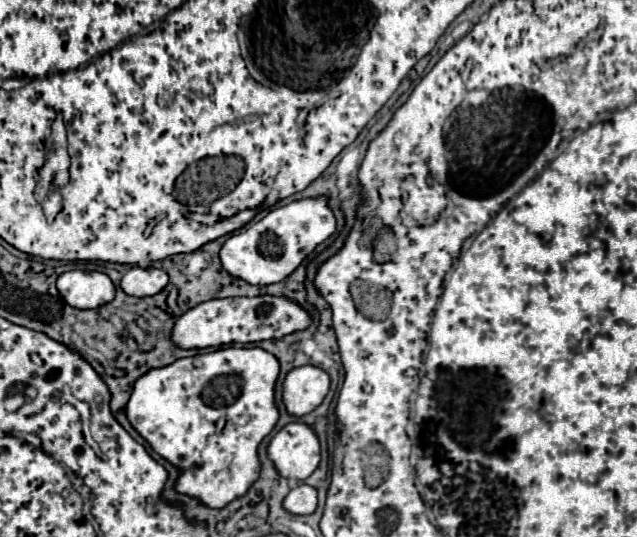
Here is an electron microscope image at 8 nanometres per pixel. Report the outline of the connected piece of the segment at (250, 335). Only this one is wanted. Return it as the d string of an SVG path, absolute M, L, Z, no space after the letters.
M286 296L254 298L214 298L182 314L172 330L172 340L180 348L210 348L224 344L252 344L270 338L282 338L312 324L312 316L300 304Z

